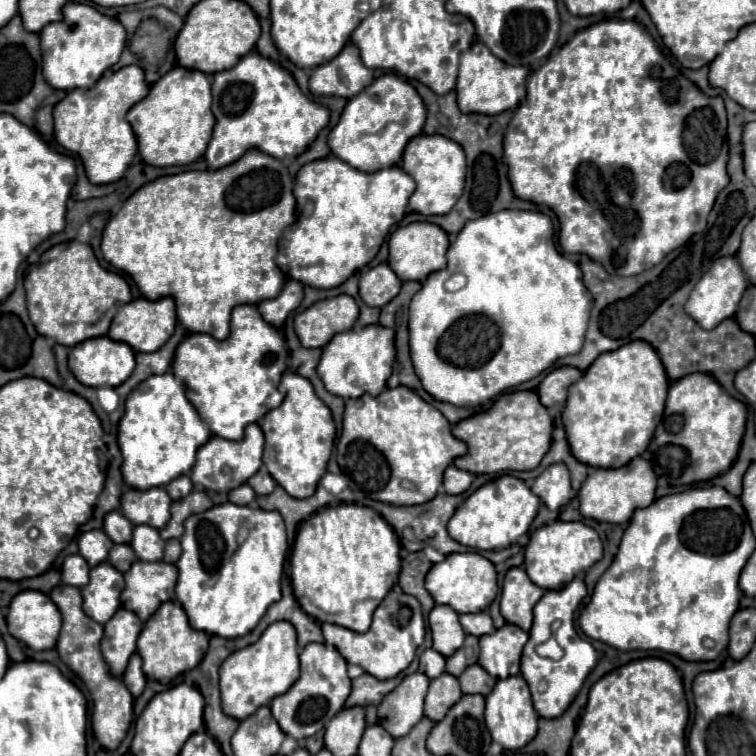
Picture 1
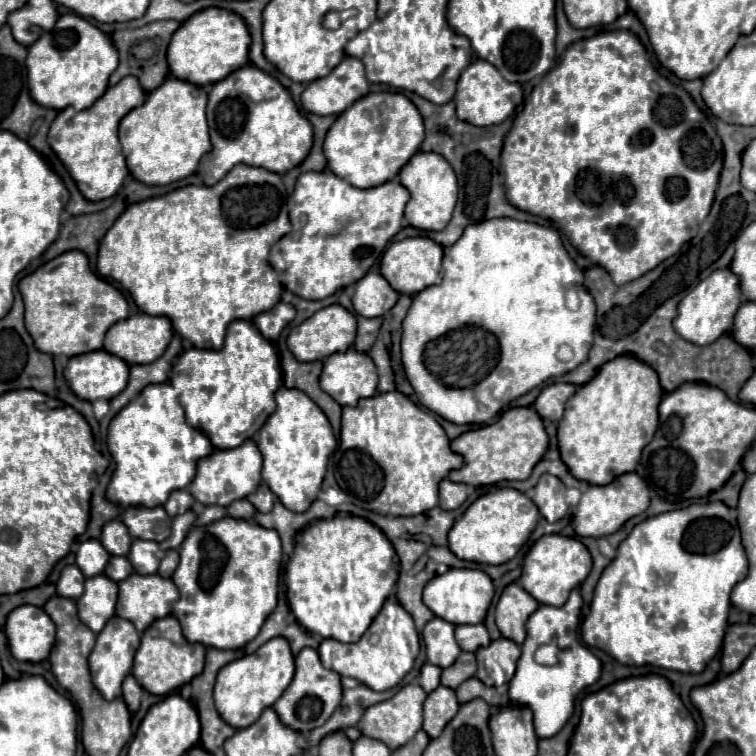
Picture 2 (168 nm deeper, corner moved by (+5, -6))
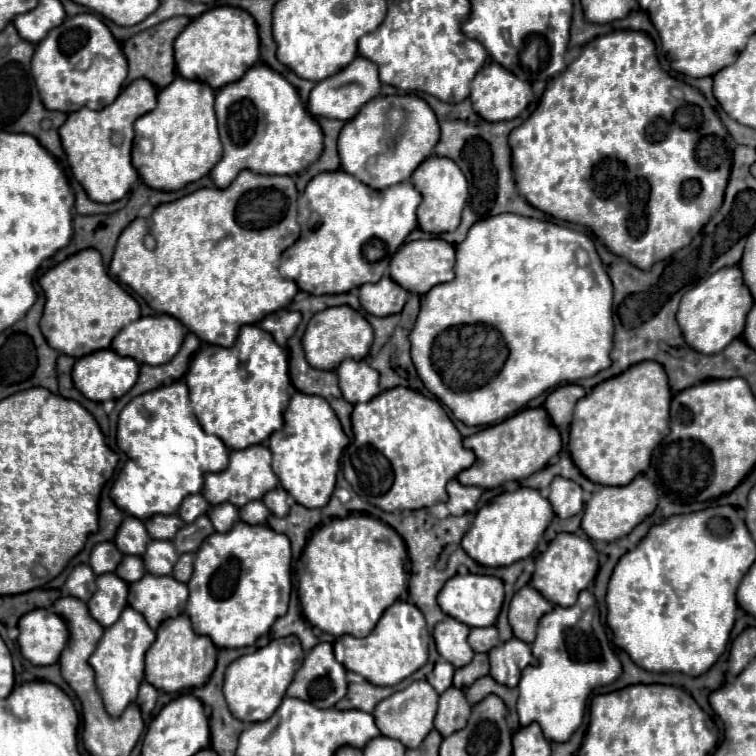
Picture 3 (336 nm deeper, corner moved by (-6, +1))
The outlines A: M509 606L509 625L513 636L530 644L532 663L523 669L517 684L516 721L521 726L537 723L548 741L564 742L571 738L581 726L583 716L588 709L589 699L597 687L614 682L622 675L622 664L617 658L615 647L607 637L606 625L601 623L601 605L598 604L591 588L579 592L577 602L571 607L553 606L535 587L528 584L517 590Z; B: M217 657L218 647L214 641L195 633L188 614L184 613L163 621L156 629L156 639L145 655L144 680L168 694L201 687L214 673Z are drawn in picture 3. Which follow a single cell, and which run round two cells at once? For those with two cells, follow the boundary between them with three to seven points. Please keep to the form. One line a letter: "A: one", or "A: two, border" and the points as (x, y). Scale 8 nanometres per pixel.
A: two, border (554, 606), (537, 622), (535, 637), (531, 644)
B: one

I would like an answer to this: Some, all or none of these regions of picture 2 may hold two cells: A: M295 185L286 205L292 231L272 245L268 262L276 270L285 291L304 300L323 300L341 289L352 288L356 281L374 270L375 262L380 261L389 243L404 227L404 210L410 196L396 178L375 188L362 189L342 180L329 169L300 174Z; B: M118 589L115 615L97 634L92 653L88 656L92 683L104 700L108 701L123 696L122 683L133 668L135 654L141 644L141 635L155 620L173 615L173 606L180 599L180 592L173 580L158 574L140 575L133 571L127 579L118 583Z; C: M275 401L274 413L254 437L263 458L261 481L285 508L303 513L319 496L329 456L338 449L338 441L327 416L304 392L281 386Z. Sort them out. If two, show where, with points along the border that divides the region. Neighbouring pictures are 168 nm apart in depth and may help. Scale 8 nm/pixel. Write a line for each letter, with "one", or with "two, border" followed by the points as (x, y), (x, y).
A: one
B: two, border (115, 615), (127, 619), (140, 635)
C: one

